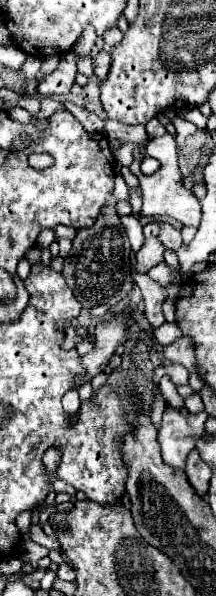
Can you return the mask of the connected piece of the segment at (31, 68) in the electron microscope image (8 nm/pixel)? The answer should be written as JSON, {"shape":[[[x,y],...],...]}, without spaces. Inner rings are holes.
{"shape":[[[32,55],[32,57],[28,57],[26,62],[22,65],[19,72],[23,71],[23,80],[25,82],[32,80],[35,78],[36,73],[40,69],[41,61]]]}

